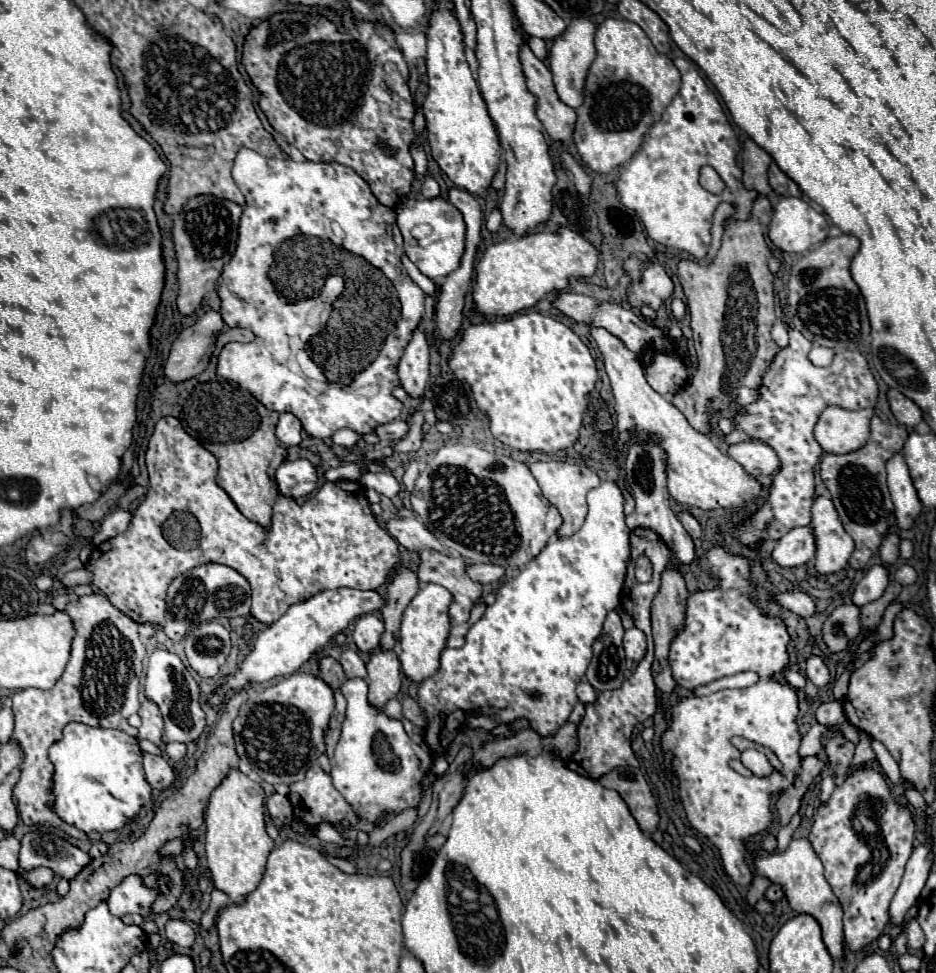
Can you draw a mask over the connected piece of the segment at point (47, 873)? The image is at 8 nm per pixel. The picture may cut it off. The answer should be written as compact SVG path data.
M36 867L36 869L32 869L32 871L20 869L18 875L20 875L24 881L28 881L34 889L48 887L48 885L52 883L52 879L54 879L54 873L52 873L50 869L46 869L46 867Z

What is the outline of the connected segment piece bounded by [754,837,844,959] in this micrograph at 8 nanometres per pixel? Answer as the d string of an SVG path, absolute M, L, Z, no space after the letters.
M800 837L792 839L786 851L760 851L754 857L754 869L758 875L766 877L770 883L778 883L788 899L788 905L798 913L812 915L818 925L822 927L822 939L828 947L832 957L844 955L844 943L842 943L842 907L838 903L838 897L830 891L830 885L824 879L824 867L818 859L816 851L812 849L810 841Z

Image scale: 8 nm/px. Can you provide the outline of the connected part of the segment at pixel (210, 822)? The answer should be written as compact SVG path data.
M234 769L214 789L206 811L206 859L212 873L212 883L218 891L226 893L232 903L242 905L246 897L258 887L266 859L274 849L274 841L266 833L264 823L264 791L258 783L250 781L242 771Z

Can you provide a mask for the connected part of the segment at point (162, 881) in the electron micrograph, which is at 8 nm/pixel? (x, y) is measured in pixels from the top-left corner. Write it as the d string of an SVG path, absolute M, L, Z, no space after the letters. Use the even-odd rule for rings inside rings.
M128 875L122 879L120 885L116 885L110 891L108 907L110 913L116 917L122 917L126 913L140 913L142 917L148 917L152 913L152 905L160 893L166 893L166 877L160 875L158 883L154 887L146 885L140 875Z

